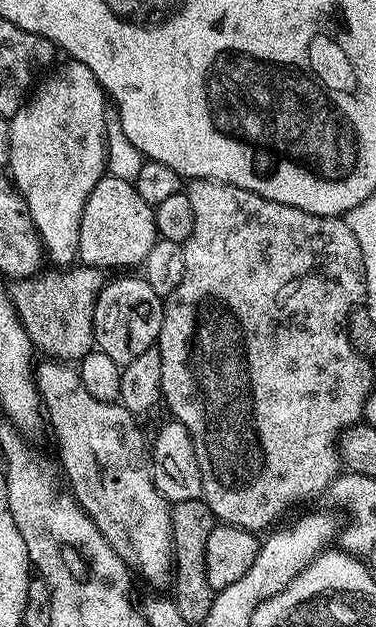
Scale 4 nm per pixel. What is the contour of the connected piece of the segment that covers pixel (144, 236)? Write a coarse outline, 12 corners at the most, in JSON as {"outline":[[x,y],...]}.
{"outline":[[104,174],[79,225],[79,259],[144,264],[153,208],[133,183]]}

